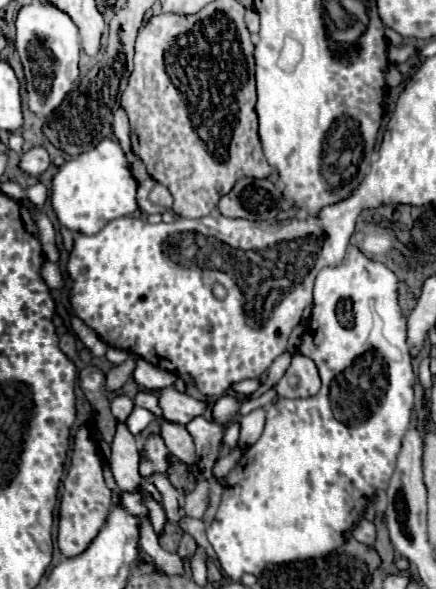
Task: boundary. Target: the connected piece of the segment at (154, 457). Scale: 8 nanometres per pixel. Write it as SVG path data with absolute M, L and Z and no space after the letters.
M150 436L144 444L144 450L146 450L146 456L140 462L140 474L146 478L152 472L166 472L166 468L168 468L166 444L160 438Z

